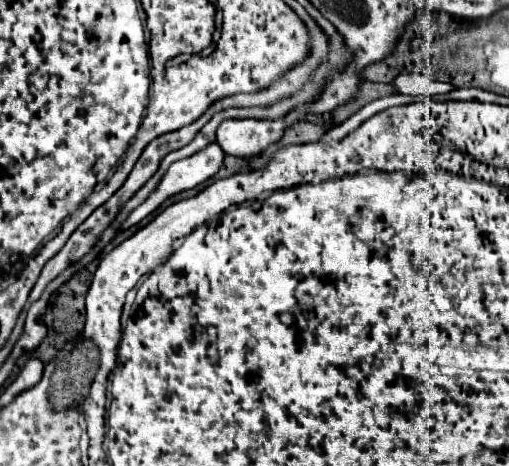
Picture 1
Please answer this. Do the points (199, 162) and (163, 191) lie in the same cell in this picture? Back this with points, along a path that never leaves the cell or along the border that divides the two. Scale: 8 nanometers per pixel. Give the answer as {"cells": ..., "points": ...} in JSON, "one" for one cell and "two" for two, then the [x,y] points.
{"cells":"one","points":[[173,188]]}

